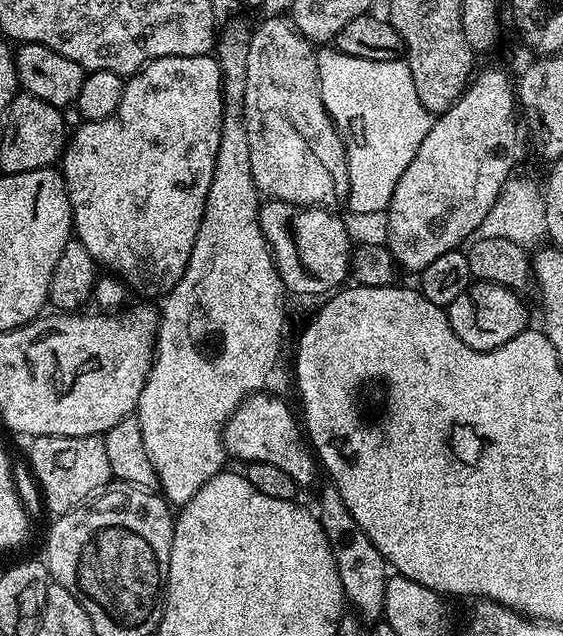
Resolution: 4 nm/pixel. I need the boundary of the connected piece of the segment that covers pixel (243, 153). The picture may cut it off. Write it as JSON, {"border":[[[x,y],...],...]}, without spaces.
{"border":[[[232,21],[219,30],[214,46],[214,56],[220,62],[224,80],[222,139],[214,165],[214,179],[206,195],[198,239],[194,239],[194,251],[190,251],[186,271],[163,298],[164,306],[159,306],[161,319],[156,331],[152,370],[146,379],[146,387],[142,387],[134,414],[142,427],[142,443],[146,443],[150,463],[154,463],[159,492],[165,501],[176,507],[190,503],[190,499],[225,468],[226,423],[247,397],[267,386],[264,384],[280,357],[280,344],[284,341],[286,290],[260,226],[262,194],[254,183],[254,171],[250,171],[250,139],[244,126],[249,36],[249,26]]]}

